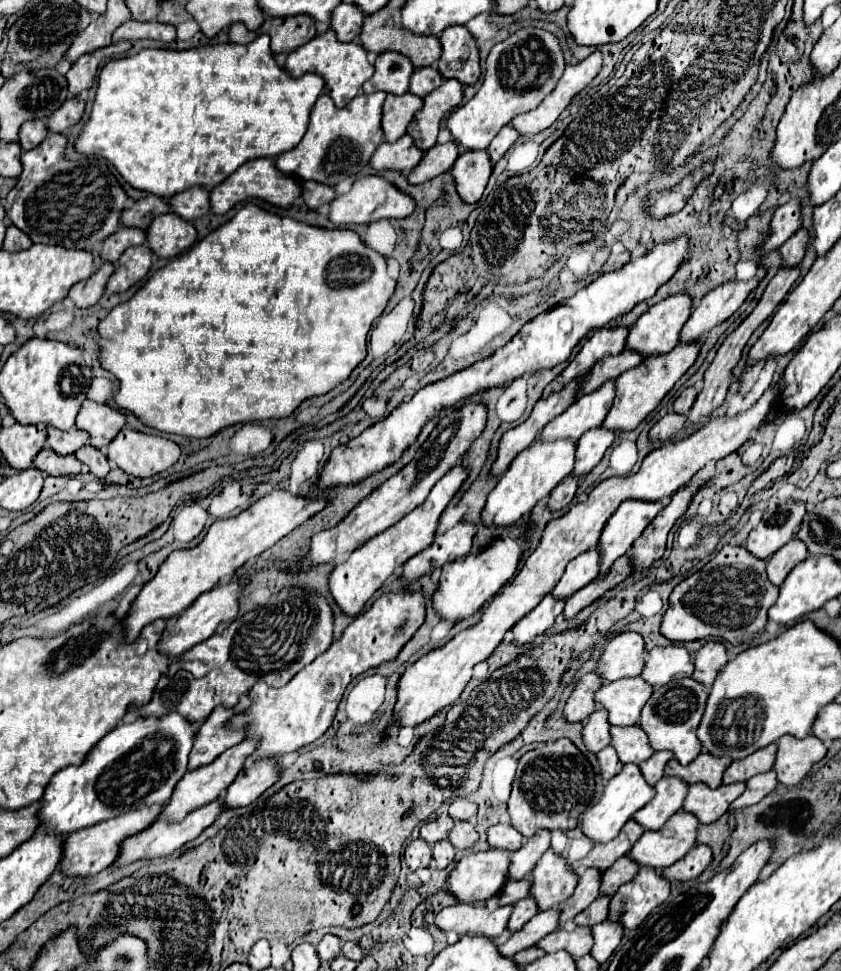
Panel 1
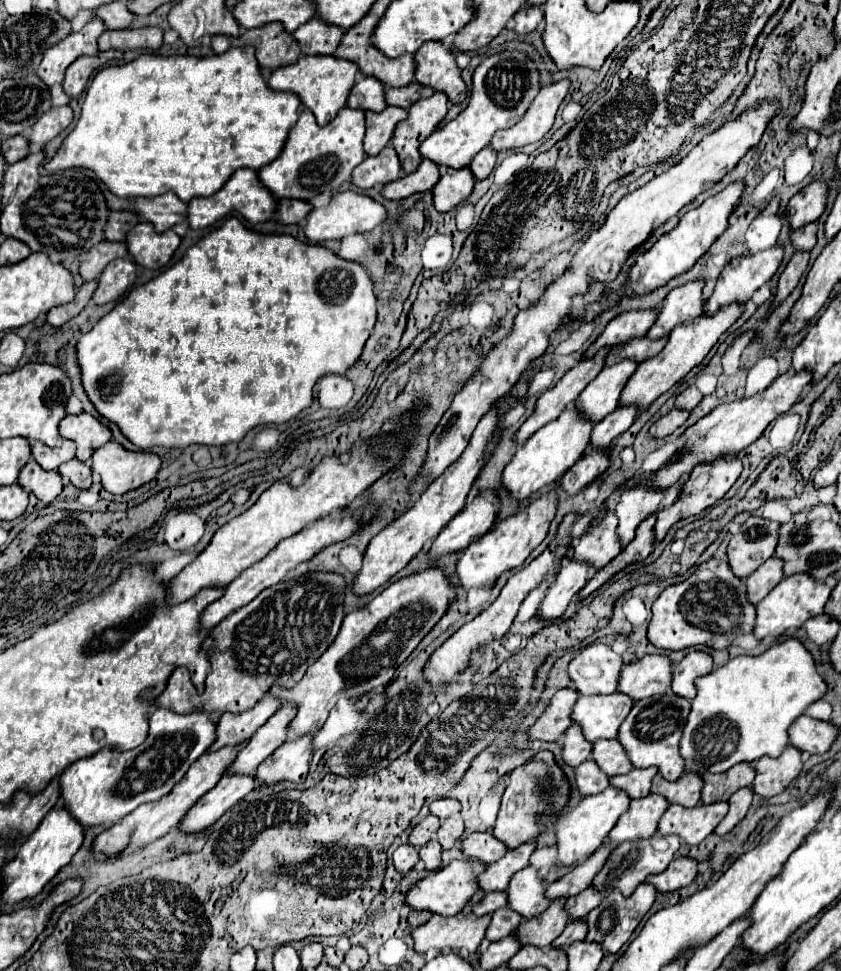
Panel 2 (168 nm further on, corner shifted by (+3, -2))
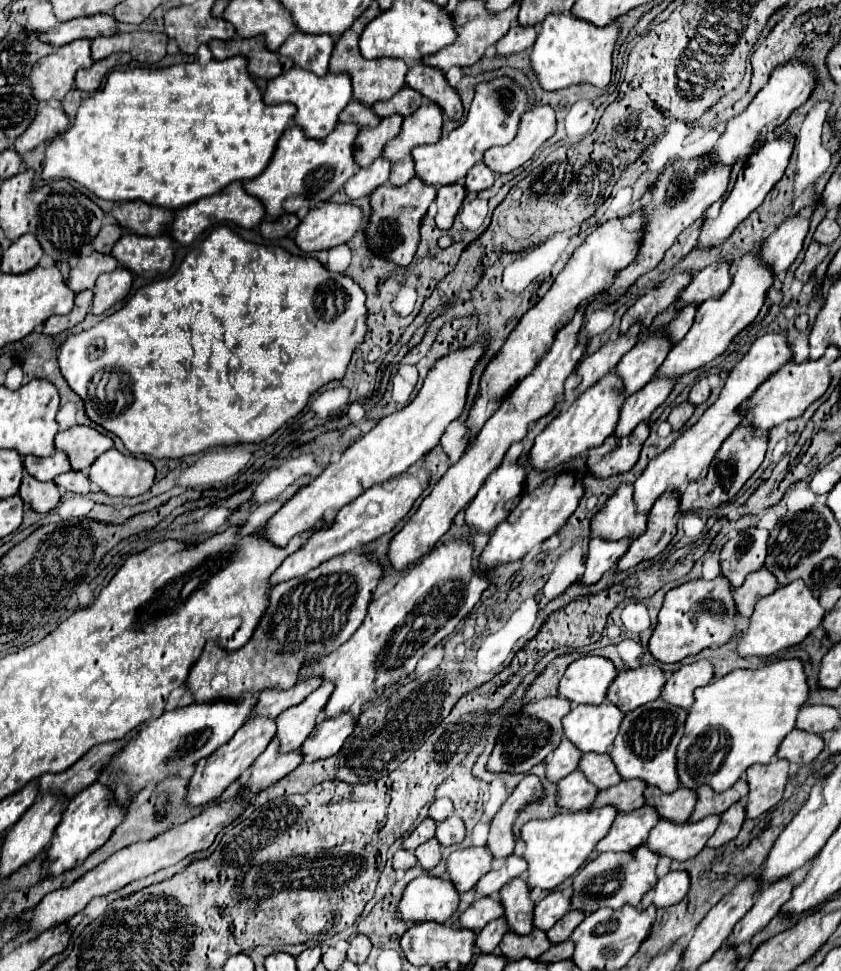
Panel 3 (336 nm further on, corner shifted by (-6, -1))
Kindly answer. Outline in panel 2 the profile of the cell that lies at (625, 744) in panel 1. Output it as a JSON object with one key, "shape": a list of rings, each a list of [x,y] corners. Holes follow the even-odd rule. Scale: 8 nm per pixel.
{"shape":[[[599,739],[593,743],[593,761],[607,771],[607,775],[623,775],[633,769],[631,759],[619,739]]]}

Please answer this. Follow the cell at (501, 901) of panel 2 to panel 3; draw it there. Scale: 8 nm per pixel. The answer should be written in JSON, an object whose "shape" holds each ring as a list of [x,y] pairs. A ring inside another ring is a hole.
{"shape":[[[492,896],[478,898],[460,914],[458,926],[478,934],[490,920],[496,920],[496,918],[500,918],[500,902],[496,902],[496,898]]]}

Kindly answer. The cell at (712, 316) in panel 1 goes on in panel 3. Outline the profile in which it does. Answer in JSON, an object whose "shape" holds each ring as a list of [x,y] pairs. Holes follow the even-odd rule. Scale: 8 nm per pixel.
{"shape":[[[788,216],[776,232],[772,232],[760,248],[760,256],[764,264],[768,264],[774,272],[774,276],[780,276],[788,270],[788,266],[796,260],[796,256],[802,250],[802,242],[808,234],[810,218],[800,216]]]}

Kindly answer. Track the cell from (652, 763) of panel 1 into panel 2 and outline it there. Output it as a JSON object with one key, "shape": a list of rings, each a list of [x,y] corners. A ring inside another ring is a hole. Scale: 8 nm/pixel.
{"shape":[[[647,767],[647,769],[633,769],[627,775],[617,775],[611,777],[611,785],[625,789],[631,799],[641,799],[647,797],[651,791],[651,779],[657,775],[657,767]]]}

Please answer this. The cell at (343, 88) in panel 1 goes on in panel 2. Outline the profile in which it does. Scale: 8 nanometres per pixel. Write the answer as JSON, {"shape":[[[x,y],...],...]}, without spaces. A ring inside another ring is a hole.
{"shape":[[[301,55],[295,63],[279,67],[273,71],[267,81],[277,91],[293,91],[301,97],[301,103],[315,113],[319,125],[335,119],[339,109],[345,107],[347,97],[355,85],[359,67],[347,59],[339,59],[335,55]]]}

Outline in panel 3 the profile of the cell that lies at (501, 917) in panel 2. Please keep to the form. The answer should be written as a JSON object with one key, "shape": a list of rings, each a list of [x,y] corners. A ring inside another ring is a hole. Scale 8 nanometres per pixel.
{"shape":[[[504,918],[492,920],[478,936],[476,936],[476,946],[482,954],[492,954],[496,946],[500,944],[504,932],[508,932],[508,926],[504,926]]]}

